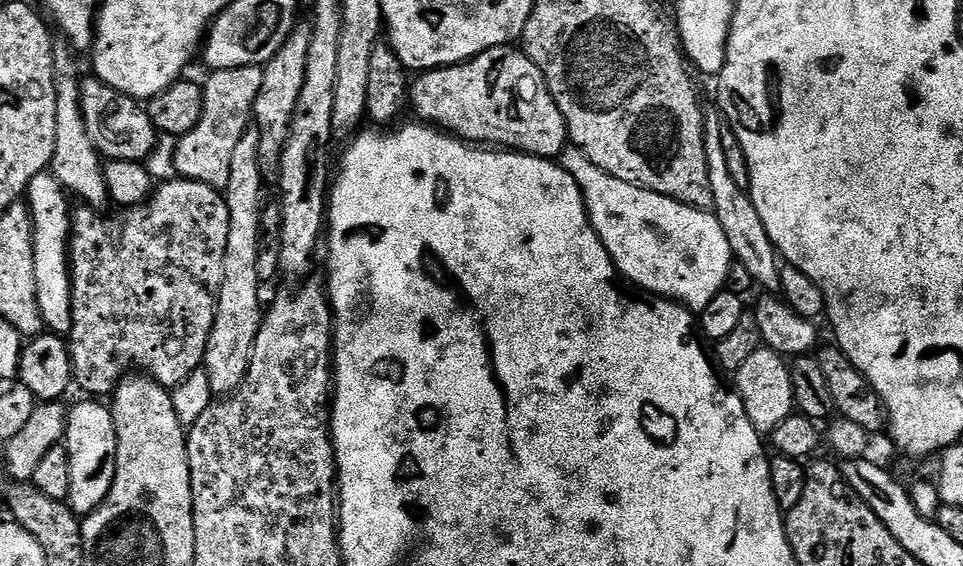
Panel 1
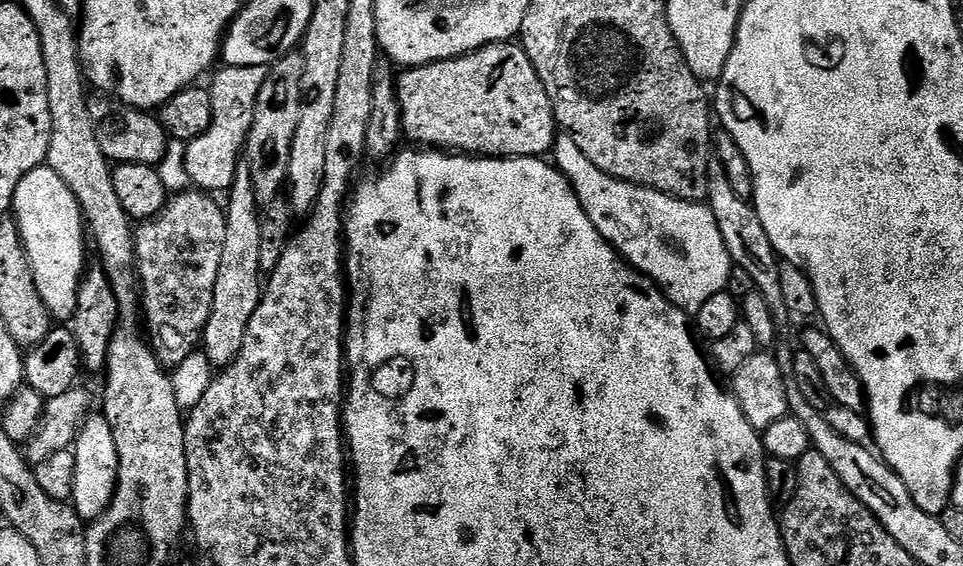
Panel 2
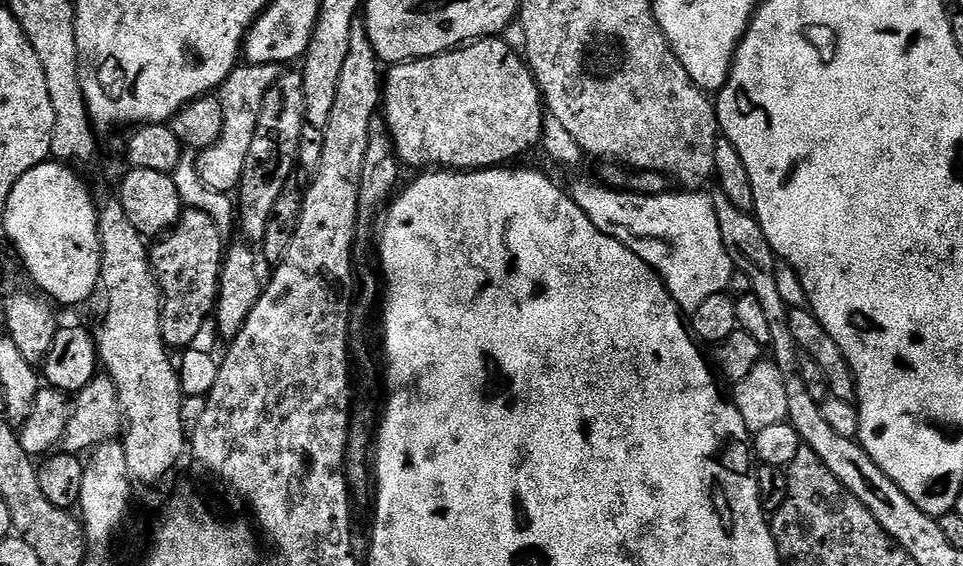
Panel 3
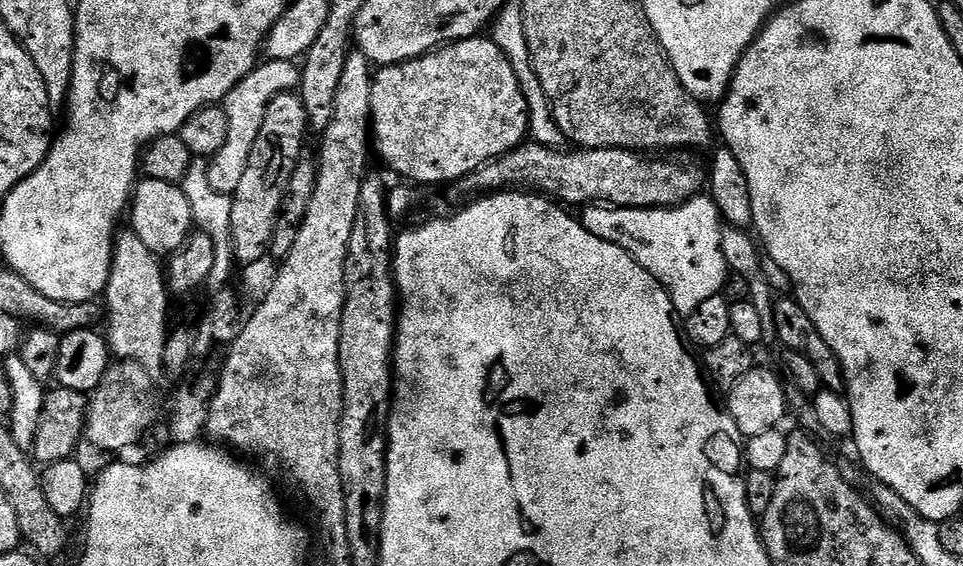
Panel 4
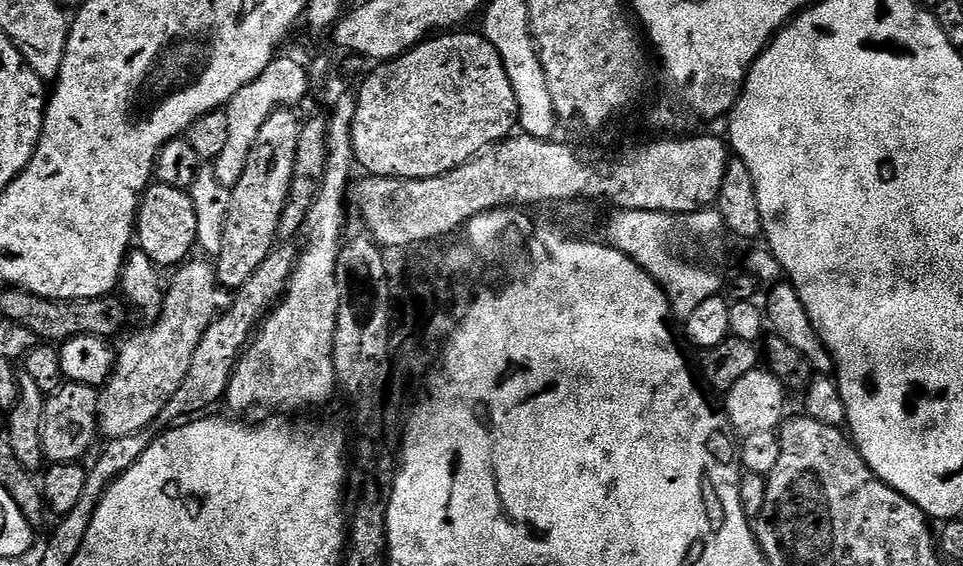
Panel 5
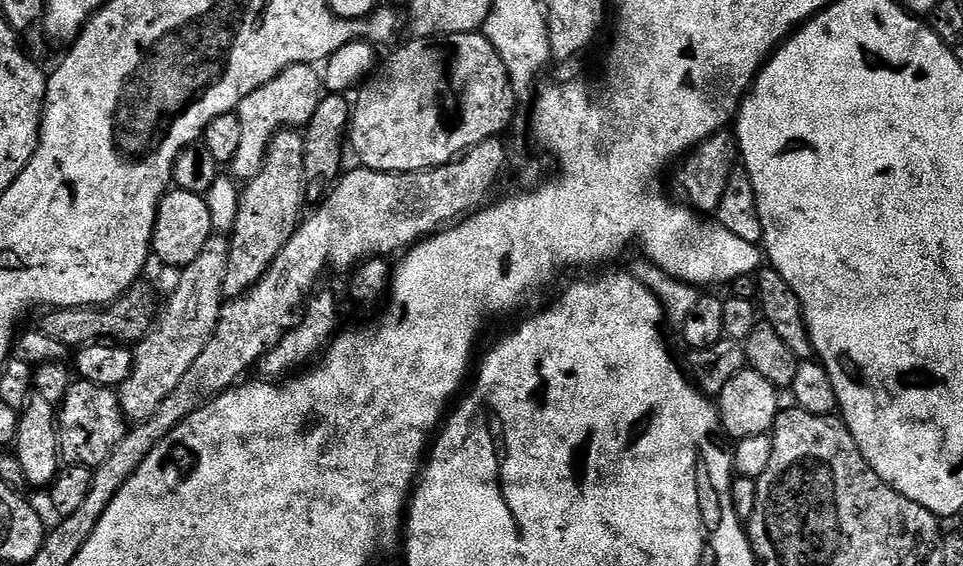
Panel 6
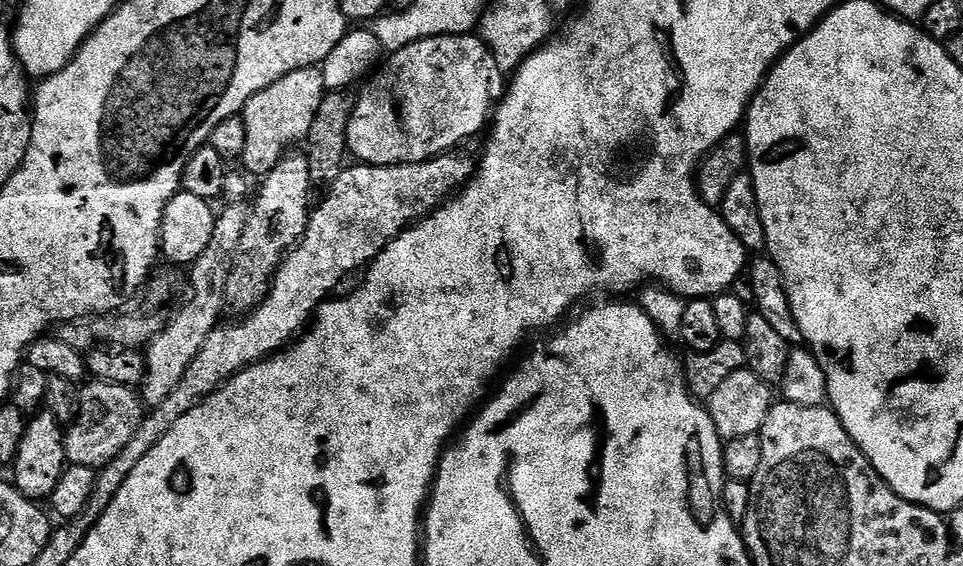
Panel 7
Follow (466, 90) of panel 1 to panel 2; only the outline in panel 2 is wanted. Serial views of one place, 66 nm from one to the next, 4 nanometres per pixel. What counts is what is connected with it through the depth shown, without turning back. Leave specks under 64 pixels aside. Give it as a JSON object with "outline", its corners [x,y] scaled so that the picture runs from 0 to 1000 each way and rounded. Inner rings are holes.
{"outline":[[[536,74],[522,78],[507,78],[504,85],[497,85],[495,92],[489,92],[483,99],[477,99],[470,106],[456,106],[450,113],[440,113],[436,120],[426,120],[414,129],[411,145],[413,180],[417,187],[417,216],[420,217],[420,240],[428,246],[432,258],[439,258],[444,265],[464,265],[469,272],[485,272],[495,279],[531,279],[533,276],[555,276],[565,279],[573,267],[579,239],[577,203],[573,193],[573,175],[567,166],[563,152],[563,138],[555,124],[550,102],[544,94],[543,83]]]}

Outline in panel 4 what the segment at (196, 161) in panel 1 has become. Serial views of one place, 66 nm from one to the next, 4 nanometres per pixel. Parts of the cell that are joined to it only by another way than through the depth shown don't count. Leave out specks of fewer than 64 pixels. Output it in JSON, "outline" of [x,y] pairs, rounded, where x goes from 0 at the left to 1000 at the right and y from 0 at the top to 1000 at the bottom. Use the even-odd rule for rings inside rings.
{"outline":[[[279,106],[267,111],[251,145],[239,159],[239,166],[233,171],[231,189],[235,201],[235,216],[239,216],[239,231],[235,237],[235,258],[226,265],[216,283],[216,313],[218,329],[226,336],[226,343],[235,343],[241,348],[247,336],[247,322],[251,314],[251,300],[255,300],[255,286],[260,279],[260,265],[264,265],[264,244],[268,244],[268,230],[276,208],[276,187],[289,166],[294,163],[307,163],[312,154],[313,122],[302,106]]]}

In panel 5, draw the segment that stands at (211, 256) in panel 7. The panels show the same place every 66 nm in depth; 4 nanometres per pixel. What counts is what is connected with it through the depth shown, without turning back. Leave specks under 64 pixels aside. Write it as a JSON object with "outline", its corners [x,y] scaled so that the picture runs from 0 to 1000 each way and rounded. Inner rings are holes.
{"outline":[[[196,458],[182,475],[183,489],[179,504],[173,504],[170,519],[170,537],[166,544],[166,560],[160,567],[151,587],[137,594],[129,608],[129,617],[124,617],[120,631],[120,647],[116,652],[110,684],[106,693],[104,714],[104,761],[112,777],[121,777],[128,770],[134,770],[140,763],[157,758],[166,740],[168,724],[181,696],[185,696],[185,682],[193,670],[197,655],[197,638],[201,633],[201,618],[206,618],[206,608],[210,604],[210,594],[220,574],[226,557],[224,544],[224,516],[226,518],[226,496],[224,493],[224,470],[219,458]]]}

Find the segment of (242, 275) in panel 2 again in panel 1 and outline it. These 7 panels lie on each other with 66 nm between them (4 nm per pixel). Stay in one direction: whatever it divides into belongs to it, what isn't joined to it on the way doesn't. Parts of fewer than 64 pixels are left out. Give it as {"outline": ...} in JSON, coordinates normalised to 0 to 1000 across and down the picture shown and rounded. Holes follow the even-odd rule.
{"outline":[[[264,223],[258,224],[243,263],[239,284],[239,322],[231,334],[233,355],[239,371],[239,413],[235,419],[235,458],[233,482],[231,482],[231,512],[226,519],[226,541],[222,576],[218,583],[218,597],[214,604],[214,625],[210,645],[211,655],[218,668],[221,701],[232,703],[240,700],[251,682],[255,668],[255,654],[260,647],[260,633],[264,618],[264,604],[268,597],[268,583],[274,567],[275,546],[270,544],[270,509],[272,496],[268,491],[268,442],[270,440],[270,387],[276,359],[273,332],[276,320],[272,307],[272,293],[268,293],[268,230]]]}

